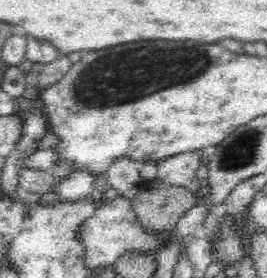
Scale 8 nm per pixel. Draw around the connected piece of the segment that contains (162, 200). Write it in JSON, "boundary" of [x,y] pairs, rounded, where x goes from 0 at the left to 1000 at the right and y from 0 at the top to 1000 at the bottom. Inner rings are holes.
{"boundary":[[[532,651],[517,698],[487,719],[491,759],[513,799],[569,845],[640,831],[667,791],[727,748],[734,694],[685,669],[637,669],[599,655]]]}

